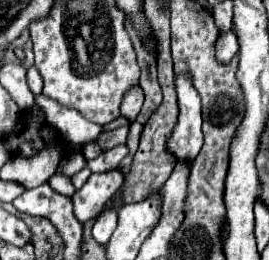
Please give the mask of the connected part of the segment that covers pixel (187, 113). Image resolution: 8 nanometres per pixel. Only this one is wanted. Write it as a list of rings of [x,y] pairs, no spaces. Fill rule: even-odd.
[[[186,71],[176,75],[174,83],[176,83],[176,93],[178,93],[180,117],[178,117],[178,125],[174,127],[172,137],[168,141],[168,147],[178,157],[178,161],[194,159],[200,153],[200,147],[204,143],[200,95],[194,89],[190,73],[186,73]]]

